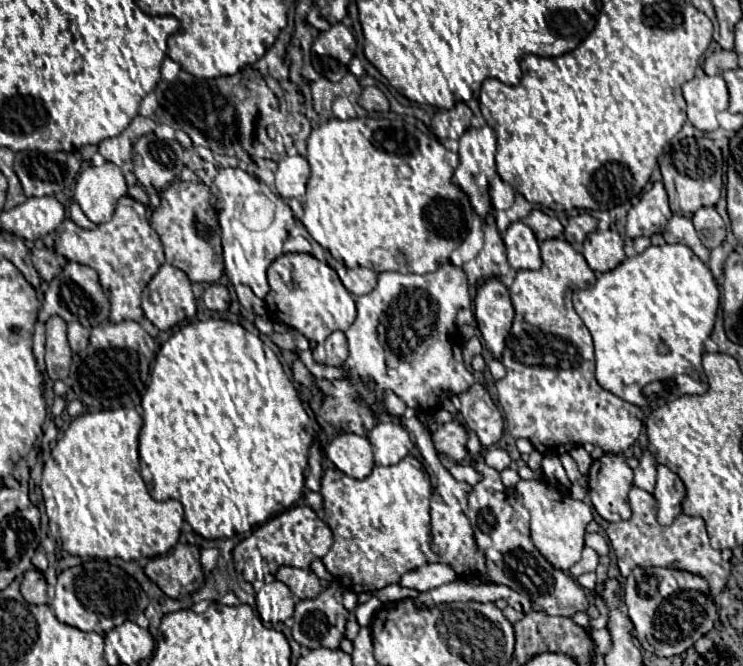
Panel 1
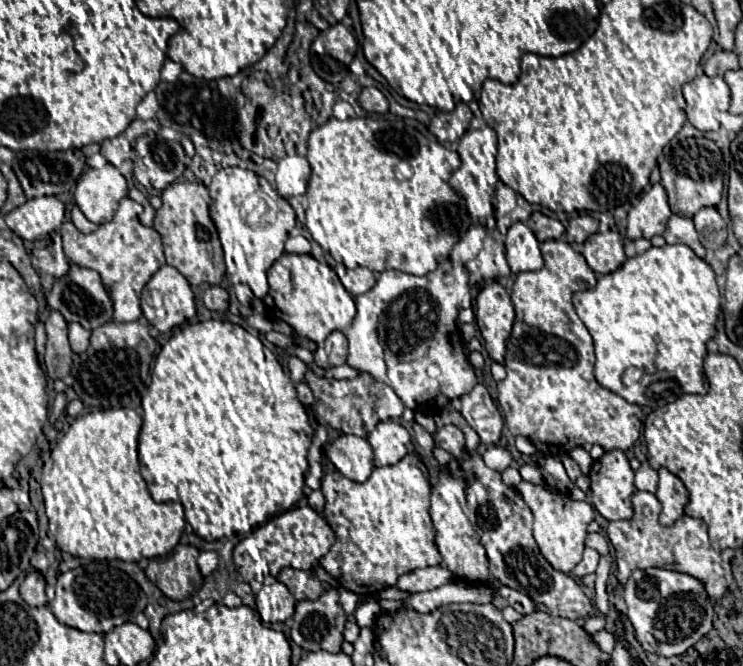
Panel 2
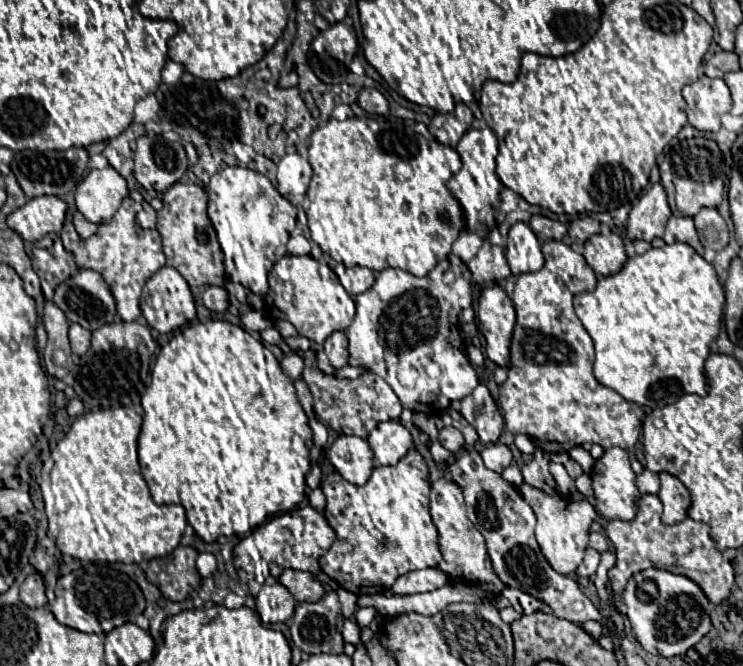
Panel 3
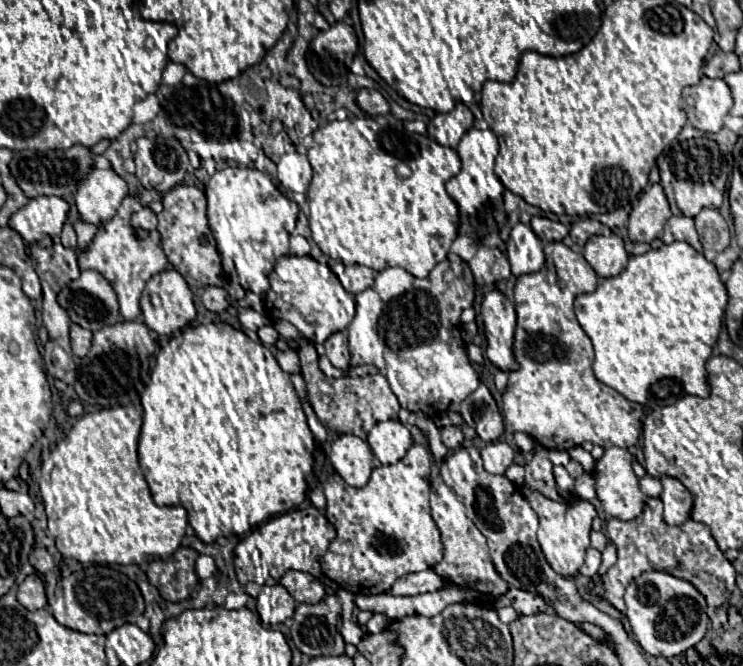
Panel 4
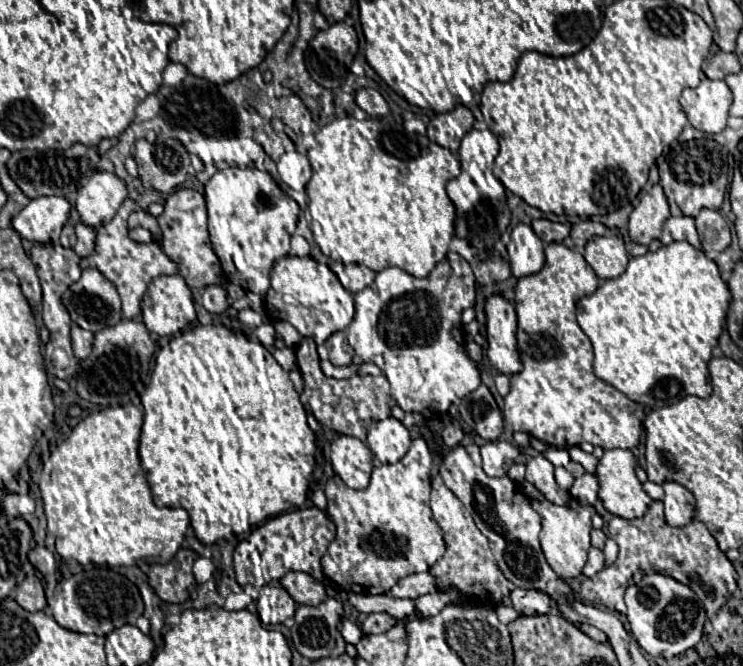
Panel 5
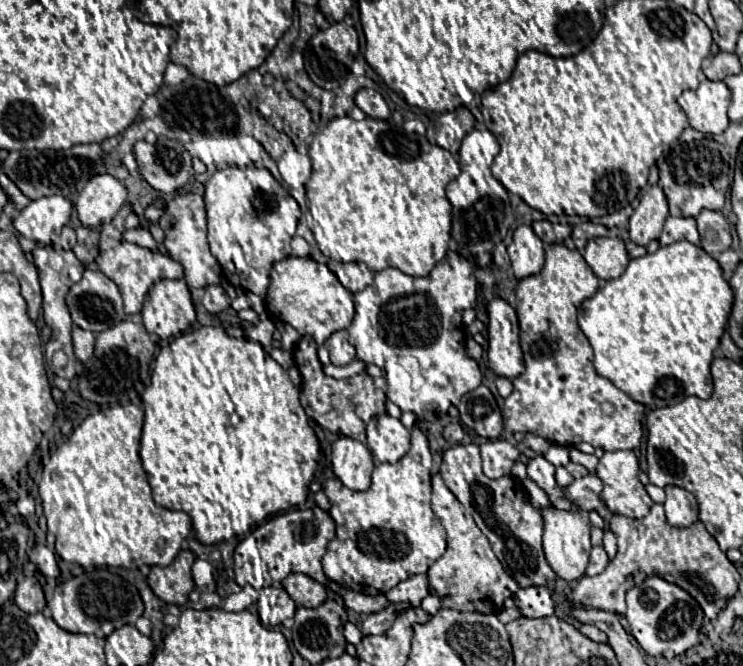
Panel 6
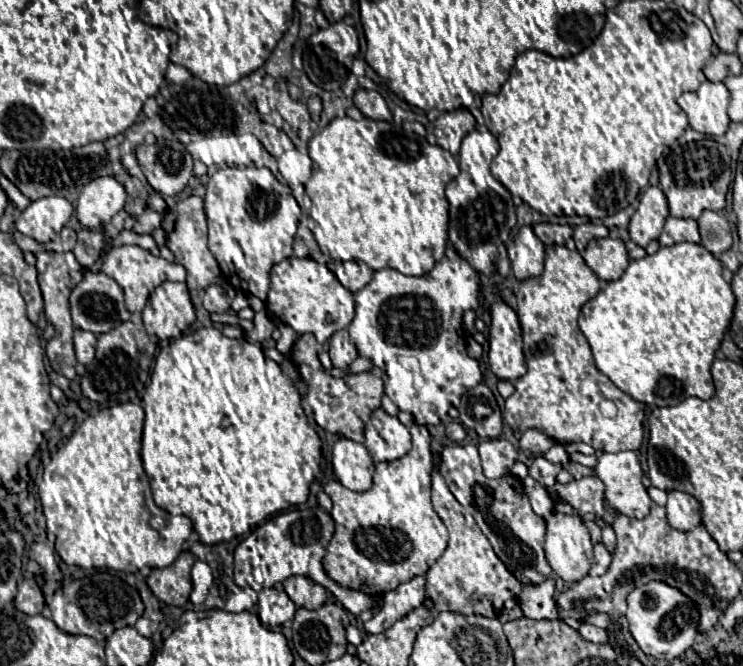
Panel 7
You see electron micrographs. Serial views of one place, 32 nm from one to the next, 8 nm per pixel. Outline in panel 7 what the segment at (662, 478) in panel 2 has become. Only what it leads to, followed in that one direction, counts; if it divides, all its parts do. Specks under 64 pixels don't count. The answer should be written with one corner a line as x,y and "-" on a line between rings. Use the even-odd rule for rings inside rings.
668,490
668,524
676,530
694,530
702,522
702,510
694,496
680,490

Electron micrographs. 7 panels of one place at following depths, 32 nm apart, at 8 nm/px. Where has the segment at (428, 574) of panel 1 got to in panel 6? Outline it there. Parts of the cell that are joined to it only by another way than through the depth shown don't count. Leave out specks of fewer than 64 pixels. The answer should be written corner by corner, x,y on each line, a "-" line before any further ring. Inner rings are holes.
426,574
410,576
408,580
402,580
396,588
392,588
386,598
390,602
410,602
414,608
420,604
420,600
430,594
430,584

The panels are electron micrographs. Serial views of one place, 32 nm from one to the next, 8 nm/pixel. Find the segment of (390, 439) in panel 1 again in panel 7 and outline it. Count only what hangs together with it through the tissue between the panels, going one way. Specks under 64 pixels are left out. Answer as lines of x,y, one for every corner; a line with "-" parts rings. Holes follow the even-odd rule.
384,416
380,430
372,422
366,422
364,444
378,462
394,462
410,450
410,432
398,418

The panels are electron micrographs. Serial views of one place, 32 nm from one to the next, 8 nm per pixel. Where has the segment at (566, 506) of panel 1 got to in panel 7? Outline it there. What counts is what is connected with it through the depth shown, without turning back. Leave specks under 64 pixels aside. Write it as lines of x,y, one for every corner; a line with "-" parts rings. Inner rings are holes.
552,512
546,518
546,542
544,542
546,558
548,564
552,566
554,574
560,576
566,584
578,582
584,578
592,566
592,542
588,528
582,520
580,514
562,514
562,512

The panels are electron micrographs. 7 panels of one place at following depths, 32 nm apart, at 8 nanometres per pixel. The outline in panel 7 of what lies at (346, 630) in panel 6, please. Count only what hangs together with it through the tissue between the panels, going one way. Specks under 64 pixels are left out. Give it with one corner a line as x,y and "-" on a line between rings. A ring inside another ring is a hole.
349,625
346,629
346,638
349,643
357,647
367,638
367,634
363,630

